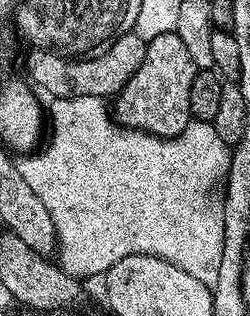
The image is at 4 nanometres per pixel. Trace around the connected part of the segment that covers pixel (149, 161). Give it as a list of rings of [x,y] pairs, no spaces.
[[[100,95],[53,99],[50,107],[49,104],[47,107],[47,138],[43,146],[16,160],[19,173],[23,175],[23,181],[33,183],[33,187],[85,187],[85,215],[89,215],[85,223],[89,223],[89,227],[93,227],[93,207],[97,207],[97,215],[101,215],[101,207],[105,207],[105,203],[109,203],[109,199],[117,195],[117,203],[121,203],[121,211],[117,211],[117,215],[125,215],[125,219],[129,219],[129,231],[125,231],[125,239],[133,243],[133,239],[137,239],[137,231],[141,231],[141,255],[154,255],[171,261],[171,265],[179,265],[179,269],[191,273],[191,277],[199,277],[199,281],[204,283],[216,279],[223,253],[223,229],[225,228],[225,201],[219,194],[219,185],[224,184],[225,179],[229,176],[230,144],[225,143],[223,137],[219,137],[219,133],[215,133],[213,124],[209,121],[191,121],[183,129],[183,133],[173,135],[170,139],[160,139],[159,136],[149,135],[145,131],[122,127],[115,122],[110,104],[108,107],[105,103],[108,102]]]

